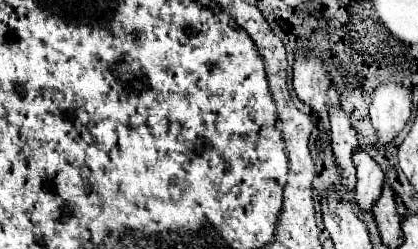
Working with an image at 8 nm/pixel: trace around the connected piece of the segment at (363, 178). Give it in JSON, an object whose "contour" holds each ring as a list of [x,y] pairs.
{"contour":[[[357,150],[353,154],[353,162],[357,168],[357,186],[355,186],[355,204],[361,212],[371,212],[373,204],[381,196],[385,176],[379,168],[379,164],[365,152]]]}

